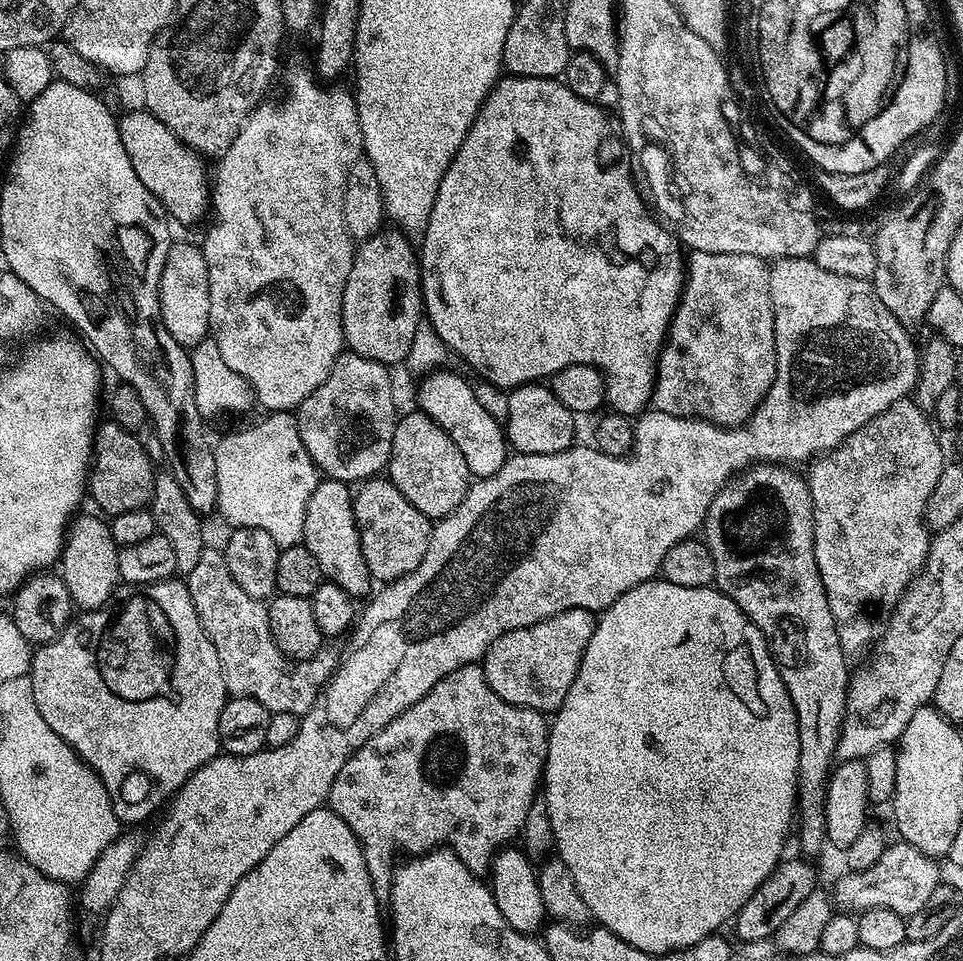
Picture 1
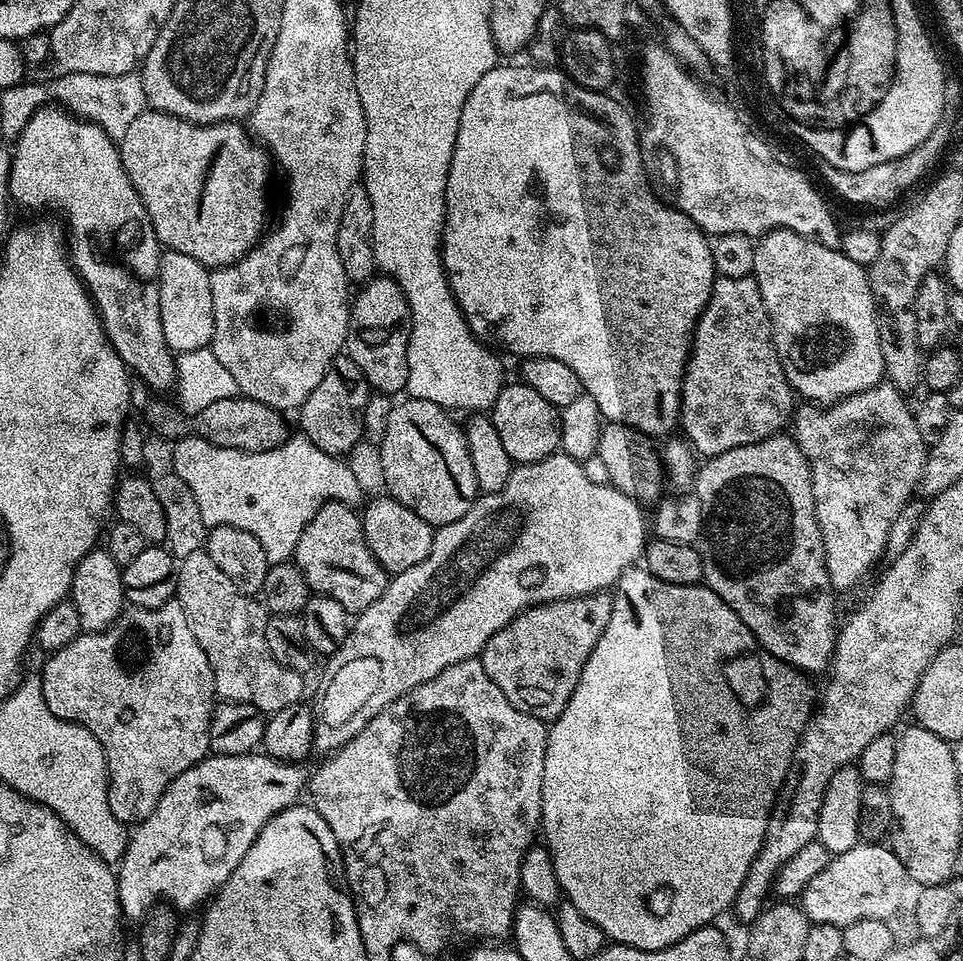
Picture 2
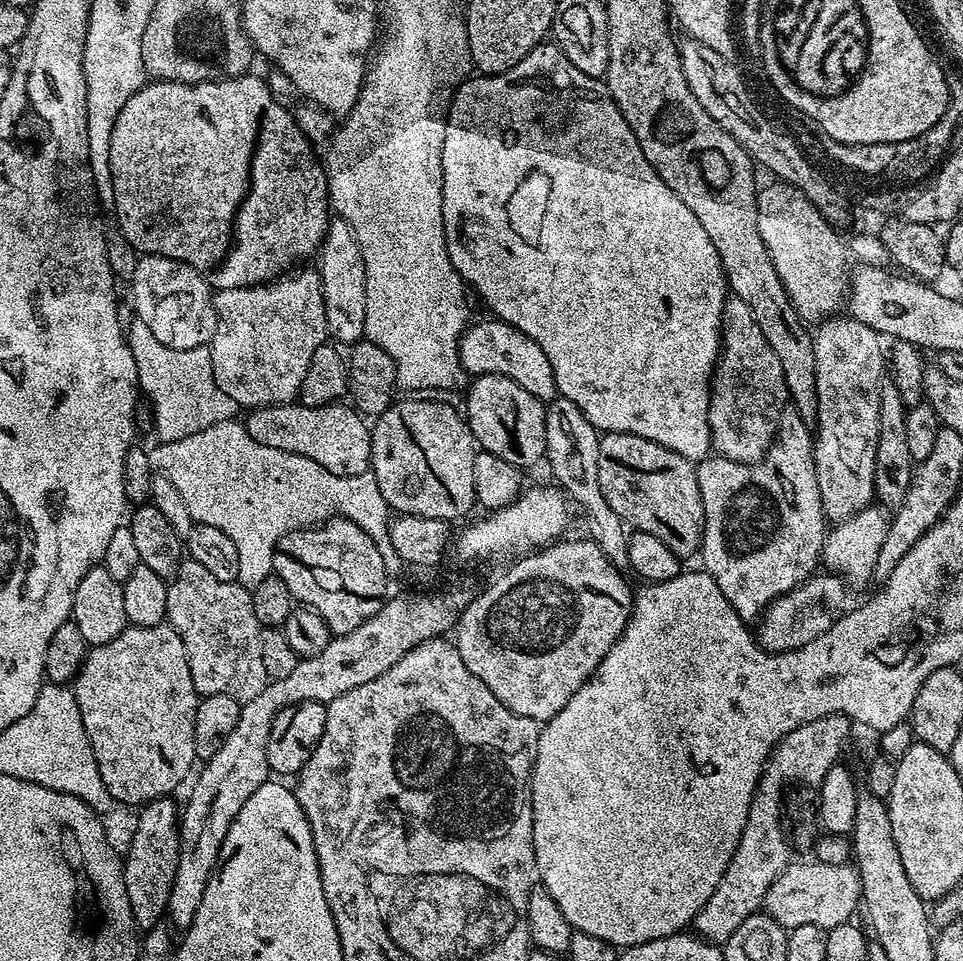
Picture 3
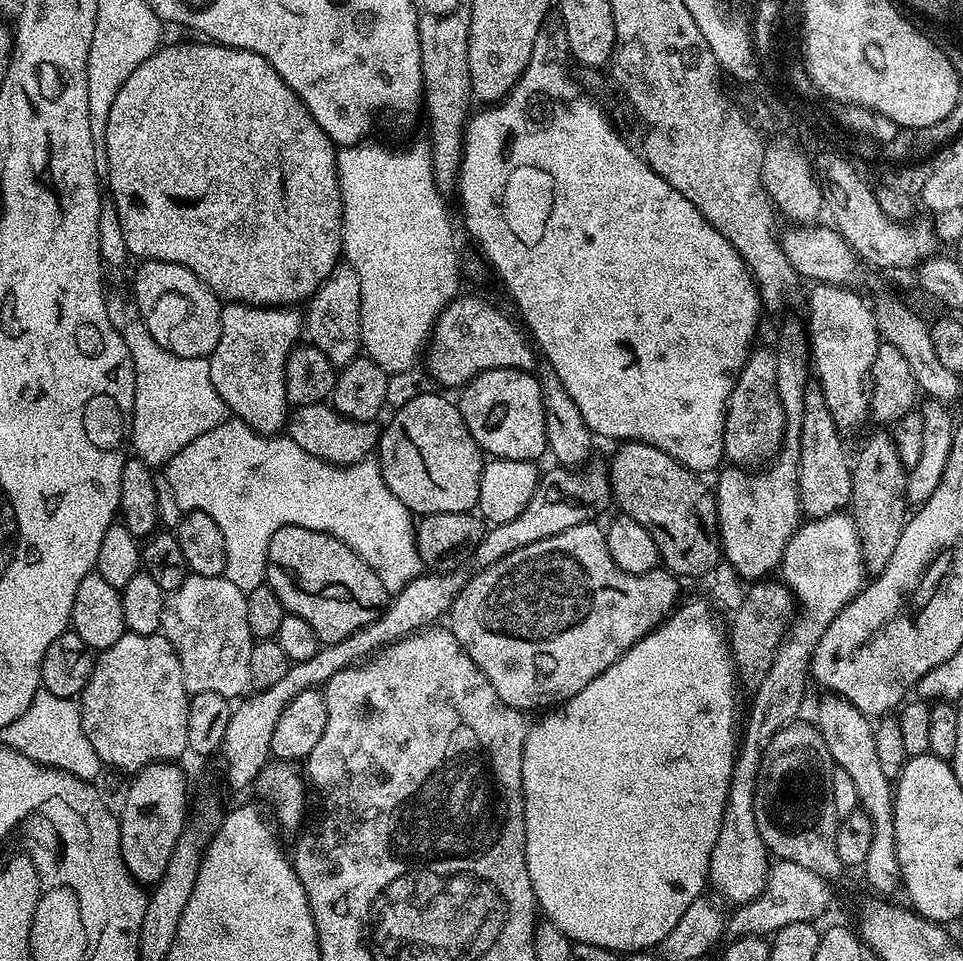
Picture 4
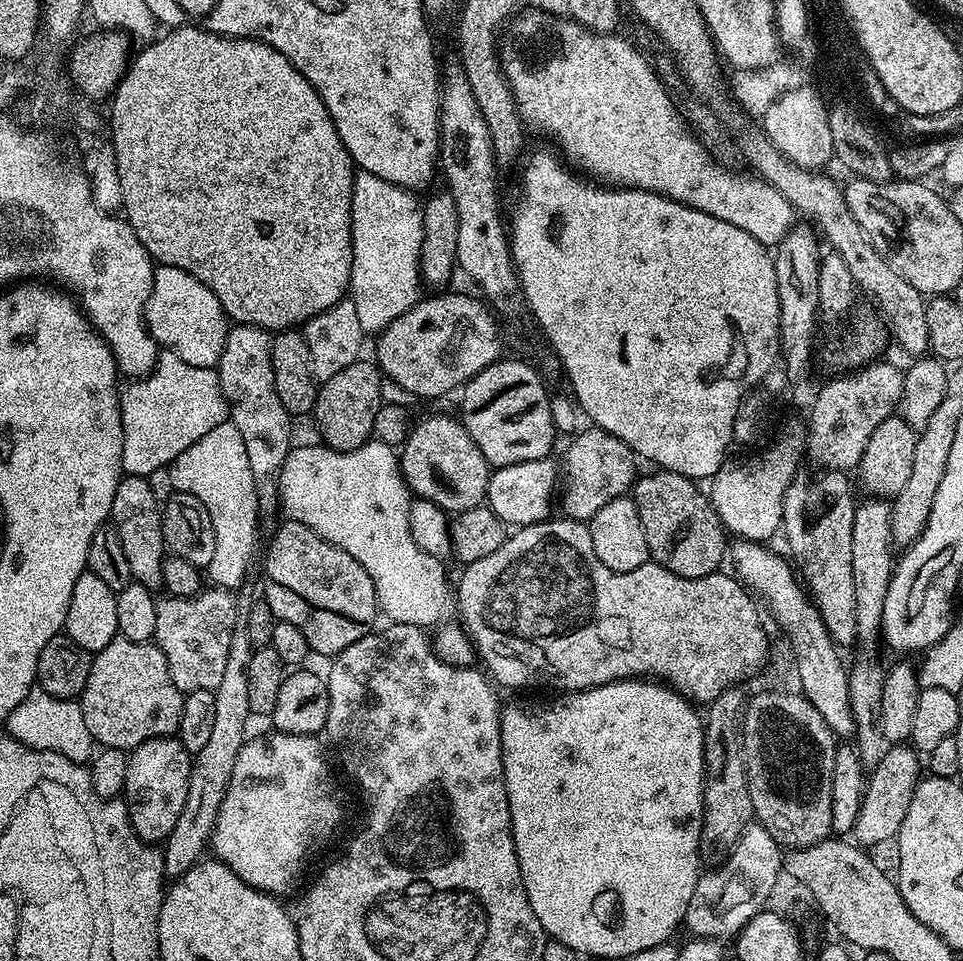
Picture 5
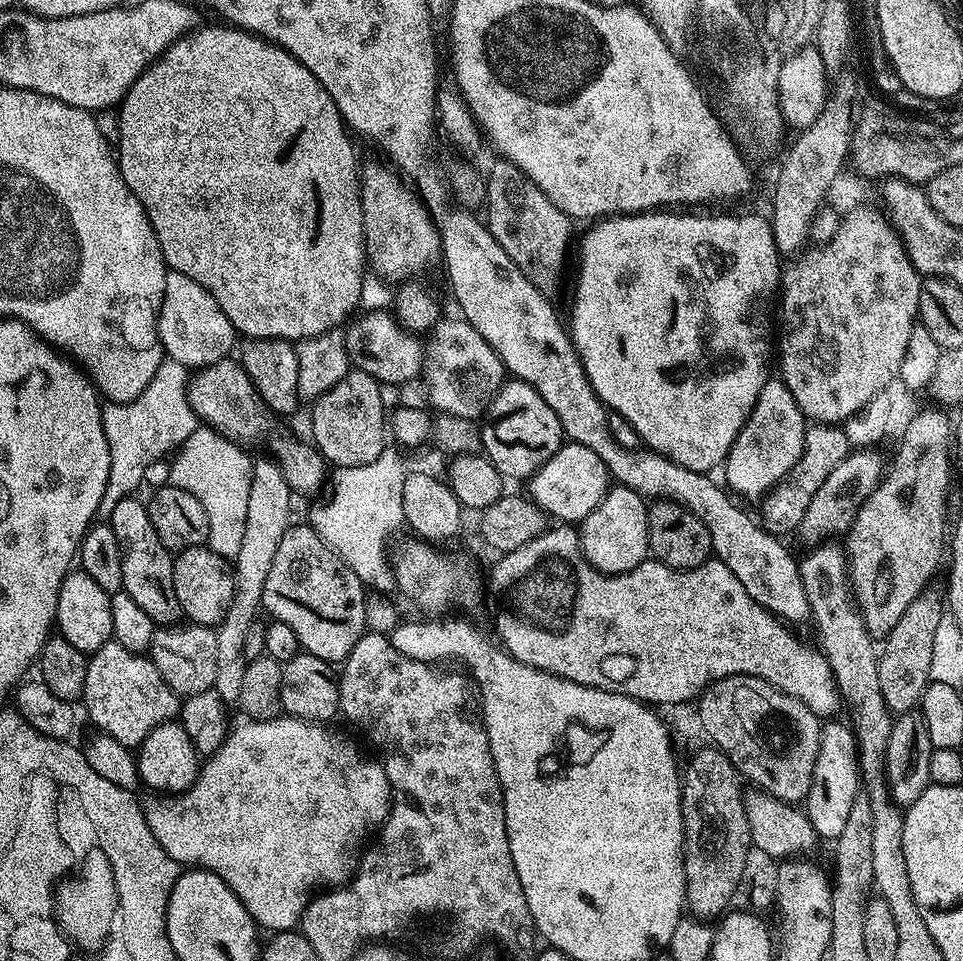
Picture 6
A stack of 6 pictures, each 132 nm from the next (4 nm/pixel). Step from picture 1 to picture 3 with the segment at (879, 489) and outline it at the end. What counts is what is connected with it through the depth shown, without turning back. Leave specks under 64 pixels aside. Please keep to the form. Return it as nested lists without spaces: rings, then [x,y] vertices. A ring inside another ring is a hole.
[[[836,314],[831,318],[823,321],[819,325],[820,329],[815,329],[814,339],[812,345],[814,346],[814,362],[816,363],[816,418],[814,421],[814,455],[816,458],[816,477],[818,478],[818,490],[820,491],[820,497],[822,498],[822,506],[824,507],[825,517],[829,521],[839,522],[847,519],[849,516],[855,515],[856,512],[862,511],[864,508],[869,507],[873,503],[874,497],[876,495],[876,447],[878,446],[878,406],[880,405],[880,390],[882,387],[882,381],[880,379],[885,379],[886,376],[886,352],[880,349],[880,343],[882,343],[881,337],[873,330],[870,326],[866,326],[862,322],[852,319],[851,315],[848,314]]]

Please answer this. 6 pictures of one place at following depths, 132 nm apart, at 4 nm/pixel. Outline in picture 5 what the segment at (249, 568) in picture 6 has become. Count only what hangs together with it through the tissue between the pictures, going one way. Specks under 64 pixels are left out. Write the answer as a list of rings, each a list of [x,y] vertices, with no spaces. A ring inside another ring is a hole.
[[[236,324],[228,329],[218,365],[220,389],[224,391],[224,400],[228,404],[230,423],[238,426],[238,434],[242,434],[248,465],[252,477],[256,479],[261,509],[277,507],[277,476],[294,447],[293,417],[288,415],[286,406],[278,402],[278,390],[274,390],[274,366],[270,366],[271,349],[272,336],[265,329]],[[242,626],[233,627],[226,671],[222,674],[222,682],[218,682],[218,686],[214,689],[214,727],[206,746],[202,746],[202,750],[198,750],[192,757],[190,790],[186,806],[182,806],[182,814],[178,814],[174,830],[162,844],[165,877],[175,878],[186,874],[186,870],[200,863],[209,847],[212,827],[216,825],[218,810],[228,789],[234,762],[238,762],[238,754],[246,743],[244,731],[247,730],[248,720],[250,721],[252,716],[250,698],[247,695],[246,674],[253,651],[250,638],[246,638],[246,630]]]

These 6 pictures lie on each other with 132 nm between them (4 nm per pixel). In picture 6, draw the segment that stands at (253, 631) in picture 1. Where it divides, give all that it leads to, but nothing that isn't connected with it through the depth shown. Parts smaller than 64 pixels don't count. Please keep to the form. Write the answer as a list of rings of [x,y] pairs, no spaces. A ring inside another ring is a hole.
[[[191,622],[182,624],[157,627],[152,639],[150,659],[154,662],[158,674],[162,674],[162,678],[170,686],[170,690],[181,698],[187,698],[215,689],[218,674],[218,638],[215,627]]]

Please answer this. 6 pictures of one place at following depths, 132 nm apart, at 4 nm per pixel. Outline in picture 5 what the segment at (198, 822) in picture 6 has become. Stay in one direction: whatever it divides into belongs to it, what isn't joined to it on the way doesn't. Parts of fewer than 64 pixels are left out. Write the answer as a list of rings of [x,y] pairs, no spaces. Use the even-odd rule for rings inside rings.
[[[269,731],[269,736],[264,736],[261,740],[249,739],[244,748],[238,754],[238,762],[234,762],[234,770],[230,774],[230,782],[226,794],[222,798],[222,806],[218,810],[216,825],[212,827],[212,838],[210,841],[210,852],[217,860],[221,860],[242,882],[246,882],[252,888],[257,888],[259,892],[269,893],[277,898],[284,898],[284,895],[296,884],[296,879],[304,872],[304,867],[308,864],[308,859],[315,854],[319,848],[324,848],[332,840],[332,835],[340,828],[340,823],[344,820],[344,804],[340,801],[340,792],[336,789],[336,780],[332,777],[332,768],[328,765],[328,760],[324,757],[324,748],[319,744],[316,736],[295,736],[289,732]]]

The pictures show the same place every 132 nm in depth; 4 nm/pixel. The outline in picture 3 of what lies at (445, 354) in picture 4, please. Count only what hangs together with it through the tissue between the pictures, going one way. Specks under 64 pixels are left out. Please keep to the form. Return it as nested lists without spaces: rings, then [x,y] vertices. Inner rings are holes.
[[[487,318],[481,324],[469,323],[460,336],[458,351],[460,364],[469,377],[505,376],[510,382],[518,382],[522,390],[534,394],[534,398],[542,401],[556,399],[556,379],[554,366],[550,366],[550,358],[534,338],[522,334],[522,330],[511,328],[509,324],[495,318]]]

